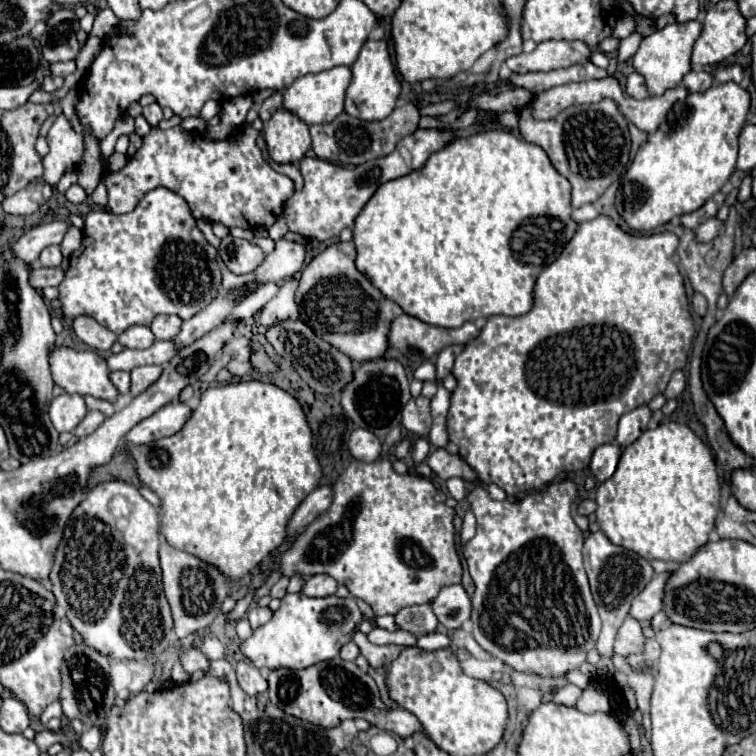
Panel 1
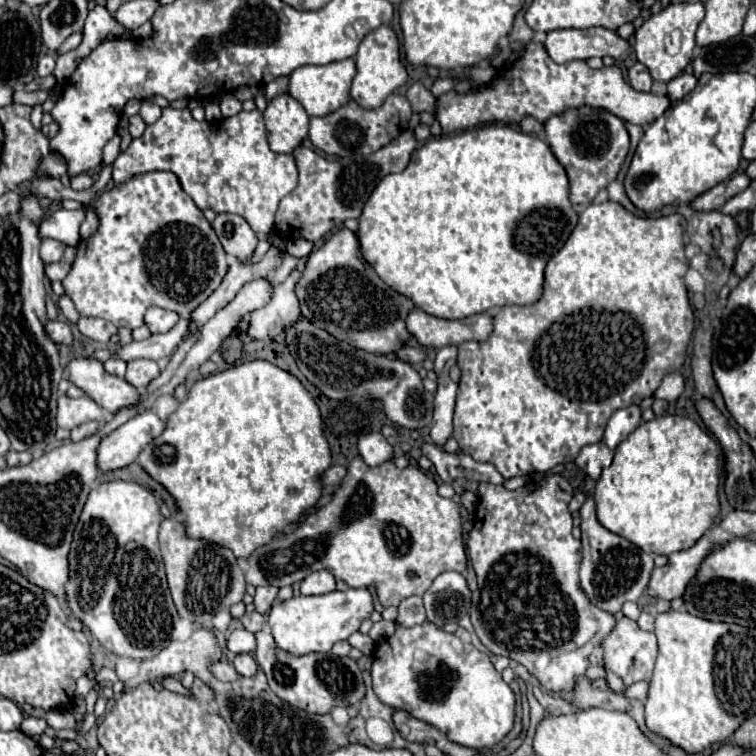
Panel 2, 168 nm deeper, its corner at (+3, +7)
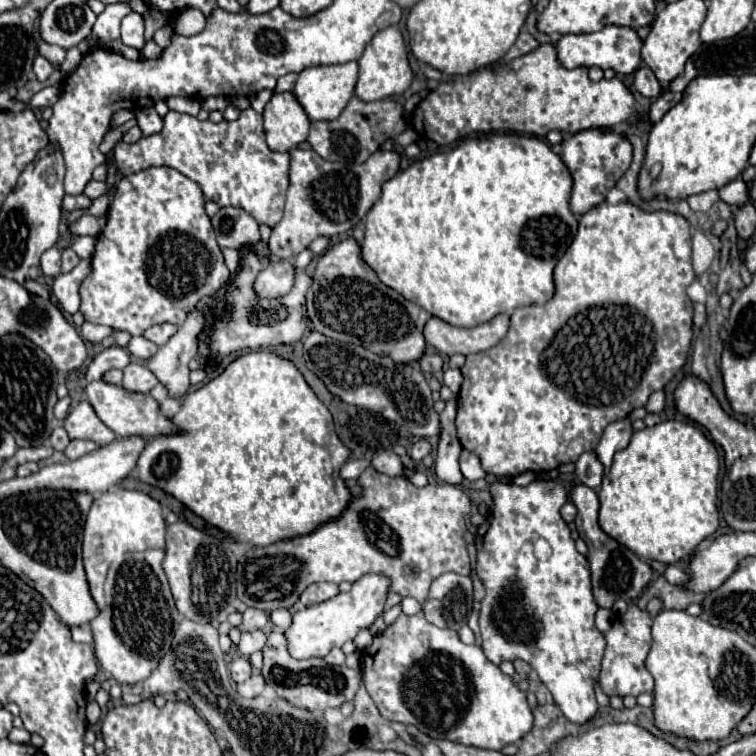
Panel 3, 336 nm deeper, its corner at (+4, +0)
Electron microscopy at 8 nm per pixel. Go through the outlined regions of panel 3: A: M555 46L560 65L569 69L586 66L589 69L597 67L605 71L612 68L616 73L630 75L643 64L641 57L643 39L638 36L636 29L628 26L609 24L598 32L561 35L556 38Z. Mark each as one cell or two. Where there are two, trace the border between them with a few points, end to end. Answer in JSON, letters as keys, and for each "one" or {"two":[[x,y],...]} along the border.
{"A":"one"}

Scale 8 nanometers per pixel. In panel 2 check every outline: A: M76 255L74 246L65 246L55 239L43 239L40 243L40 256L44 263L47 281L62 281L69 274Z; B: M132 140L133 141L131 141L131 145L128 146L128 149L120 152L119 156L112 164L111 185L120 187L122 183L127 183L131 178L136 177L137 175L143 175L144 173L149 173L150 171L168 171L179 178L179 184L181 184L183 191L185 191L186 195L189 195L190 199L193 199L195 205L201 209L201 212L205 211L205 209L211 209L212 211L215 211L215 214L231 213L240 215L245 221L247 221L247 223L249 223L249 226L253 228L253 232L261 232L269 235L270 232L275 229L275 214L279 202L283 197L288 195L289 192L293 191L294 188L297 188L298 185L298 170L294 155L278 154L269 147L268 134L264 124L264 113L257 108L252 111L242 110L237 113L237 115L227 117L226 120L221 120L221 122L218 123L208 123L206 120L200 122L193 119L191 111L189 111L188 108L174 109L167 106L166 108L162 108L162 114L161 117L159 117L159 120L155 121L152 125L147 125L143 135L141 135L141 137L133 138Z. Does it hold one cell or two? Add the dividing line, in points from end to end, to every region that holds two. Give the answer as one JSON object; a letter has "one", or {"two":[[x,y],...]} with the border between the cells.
{"A":{"two":[[66,246],[59,259],[44,264]]},"B":"one"}

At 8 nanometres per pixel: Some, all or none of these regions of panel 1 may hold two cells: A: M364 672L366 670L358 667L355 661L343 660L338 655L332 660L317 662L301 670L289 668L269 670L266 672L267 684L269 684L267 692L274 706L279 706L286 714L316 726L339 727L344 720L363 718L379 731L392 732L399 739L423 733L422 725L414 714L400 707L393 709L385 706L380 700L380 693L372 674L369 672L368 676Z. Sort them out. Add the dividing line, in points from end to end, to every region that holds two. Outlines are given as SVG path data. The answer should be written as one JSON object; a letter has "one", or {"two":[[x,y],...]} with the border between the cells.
{"A":"one"}

